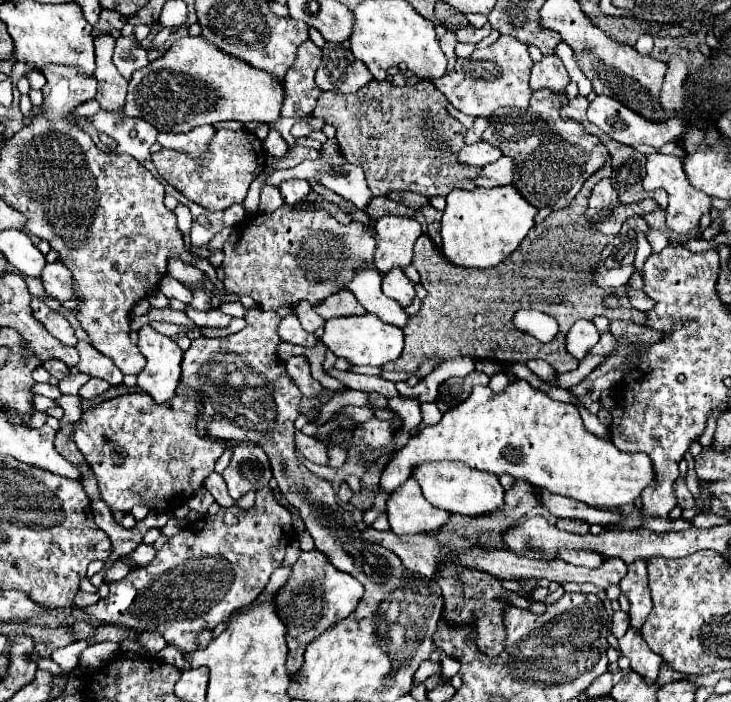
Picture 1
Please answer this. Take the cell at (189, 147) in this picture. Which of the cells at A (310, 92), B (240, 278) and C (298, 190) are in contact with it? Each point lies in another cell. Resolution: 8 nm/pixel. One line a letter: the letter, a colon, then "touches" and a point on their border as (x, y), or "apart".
A: apart
B: apart
C: apart

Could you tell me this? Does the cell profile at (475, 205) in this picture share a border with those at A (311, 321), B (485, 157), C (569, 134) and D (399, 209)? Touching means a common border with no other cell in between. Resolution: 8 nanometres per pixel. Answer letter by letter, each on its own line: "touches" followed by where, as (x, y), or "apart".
A: apart
B: apart
C: touches (523, 197)
D: apart

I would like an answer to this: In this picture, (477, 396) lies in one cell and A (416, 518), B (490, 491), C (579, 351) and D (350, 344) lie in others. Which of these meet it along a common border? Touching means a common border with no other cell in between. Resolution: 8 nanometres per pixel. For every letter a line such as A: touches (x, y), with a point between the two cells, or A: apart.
A: touches (399, 485)
B: touches (454, 460)
C: apart
D: apart

